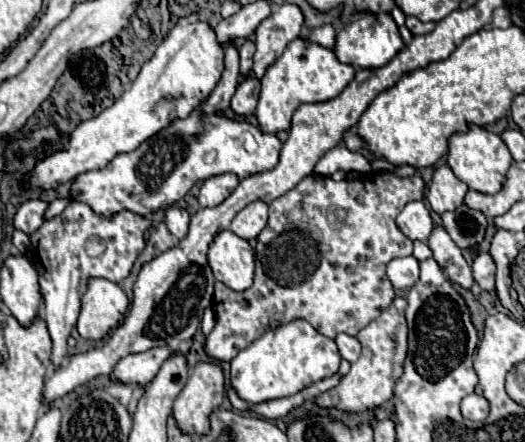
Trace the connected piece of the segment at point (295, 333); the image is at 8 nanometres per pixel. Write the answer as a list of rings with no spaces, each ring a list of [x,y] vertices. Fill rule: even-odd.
[[[293,320],[267,330],[231,360],[231,386],[245,402],[259,404],[297,394],[305,386],[335,374],[339,362],[341,356],[335,340],[319,334],[307,320]]]

